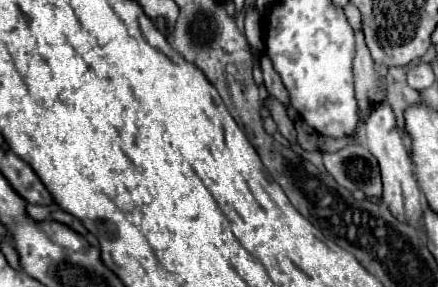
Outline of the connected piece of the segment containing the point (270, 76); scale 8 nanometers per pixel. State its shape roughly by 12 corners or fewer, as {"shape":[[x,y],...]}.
{"shape":[[267,55],[261,59],[261,71],[269,95],[289,105],[277,71],[269,63]]}

